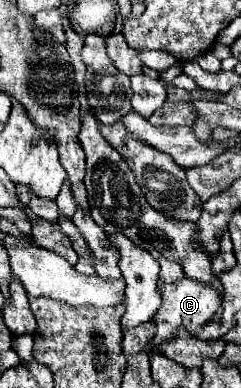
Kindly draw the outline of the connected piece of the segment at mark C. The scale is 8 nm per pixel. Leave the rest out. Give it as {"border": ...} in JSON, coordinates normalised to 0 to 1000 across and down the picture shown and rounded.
{"border":[[[759,716],[726,732],[685,732],[685,727],[660,727],[660,758],[676,768],[676,784],[668,794],[651,799],[651,809],[635,814],[635,830],[643,830],[643,866],[627,871],[618,881],[618,897],[635,907],[651,907],[651,892],[668,892],[676,881],[693,876],[726,876],[734,871],[734,851],[768,851],[784,866],[809,866],[834,840],[900,804],[900,794],[917,789],[917,773],[909,773],[909,758],[900,747],[884,747],[876,737],[842,732],[842,727],[809,727],[809,722],[784,722],[784,716]]]}

